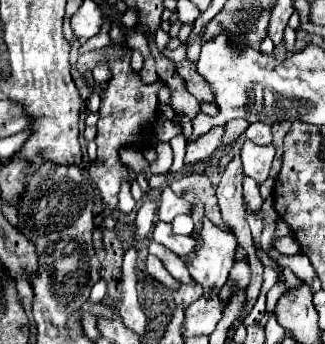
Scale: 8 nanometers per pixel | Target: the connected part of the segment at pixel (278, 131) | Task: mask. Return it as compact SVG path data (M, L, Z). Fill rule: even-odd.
M277 121L277 123L273 123L273 147L275 147L277 151L283 149L283 137L285 137L285 133L289 131L289 127L291 127L291 123L287 123L287 121Z

